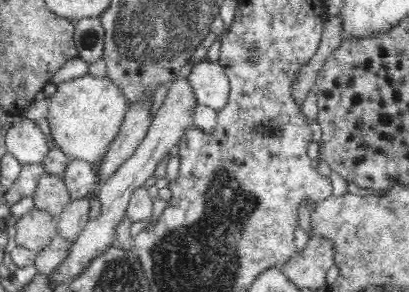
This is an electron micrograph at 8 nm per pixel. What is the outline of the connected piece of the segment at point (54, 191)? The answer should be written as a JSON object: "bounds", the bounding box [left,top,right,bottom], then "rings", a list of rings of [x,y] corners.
{"bounds":[32,173,72,217],"rings":[[[44,173],[32,196],[34,207],[56,217],[72,201],[62,175]]]}

